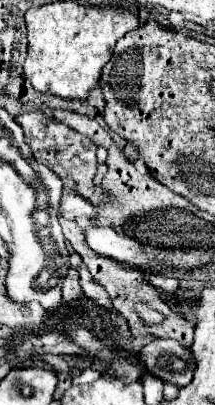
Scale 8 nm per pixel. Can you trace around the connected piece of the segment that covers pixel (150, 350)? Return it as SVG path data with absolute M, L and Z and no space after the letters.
M151 340L139 354L139 360L147 370L163 382L175 384L179 388L187 386L193 380L195 358L193 352L177 340Z

